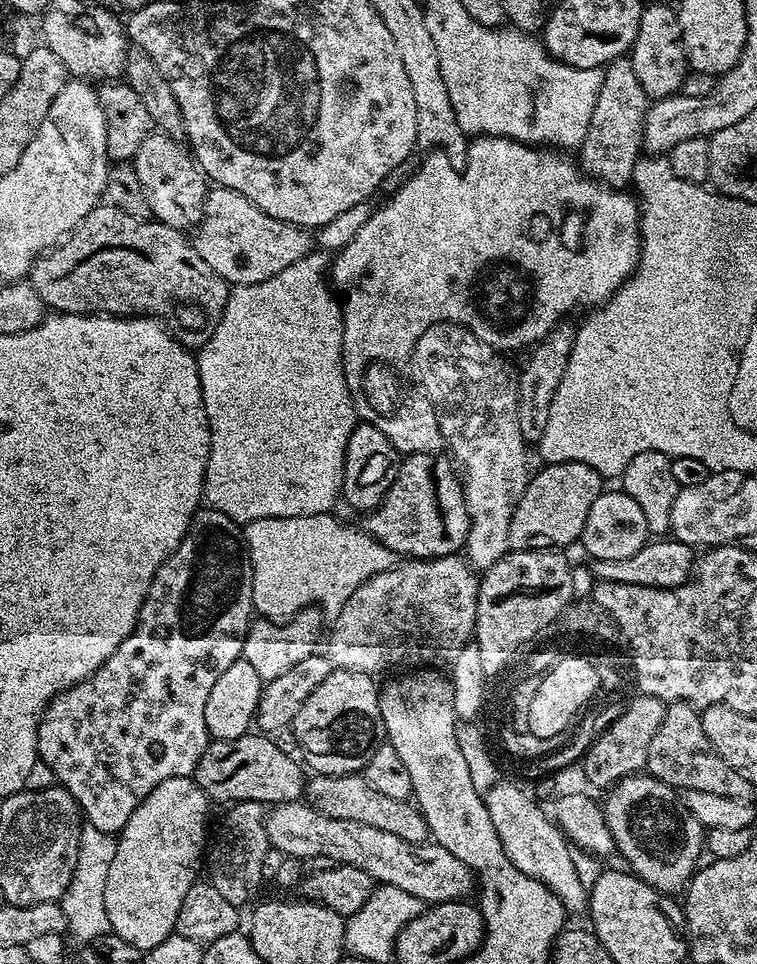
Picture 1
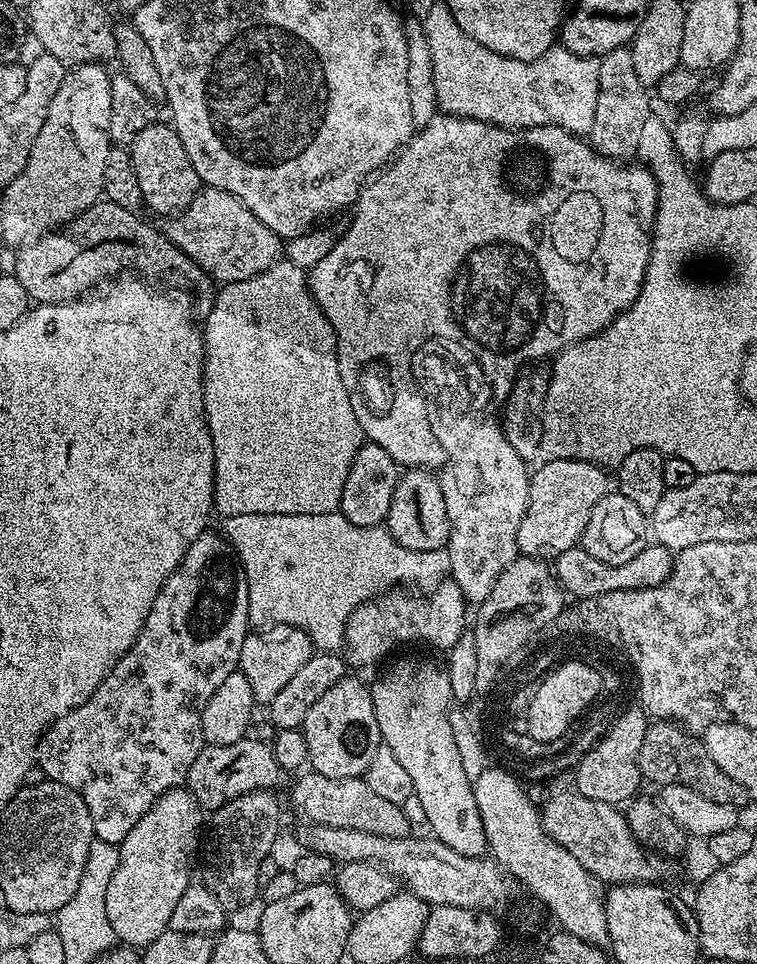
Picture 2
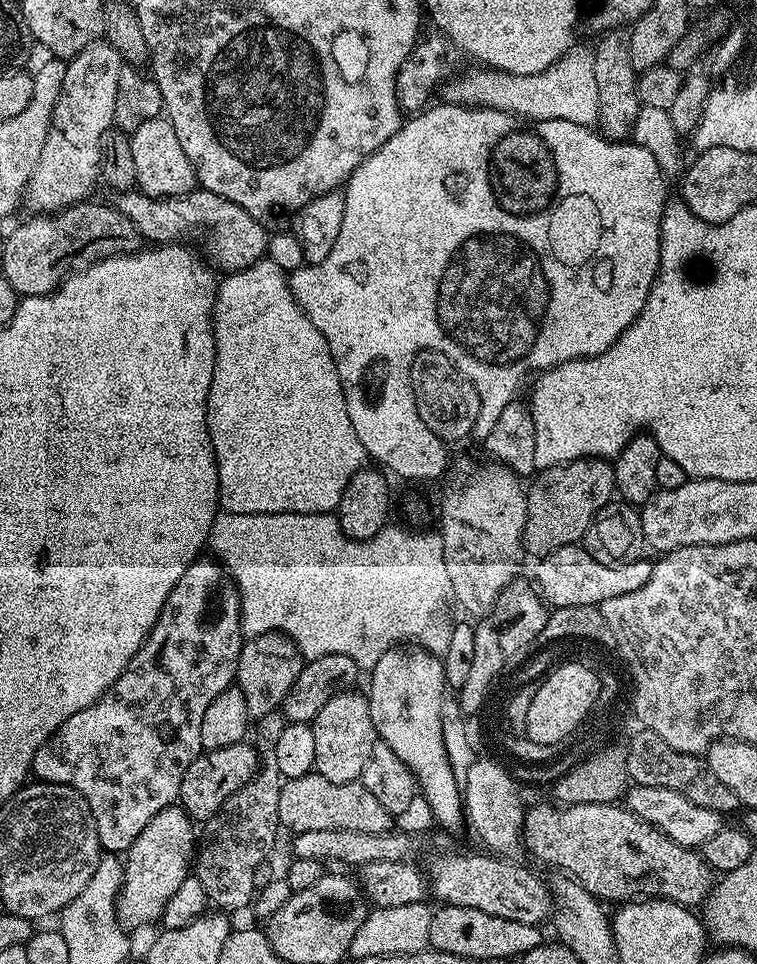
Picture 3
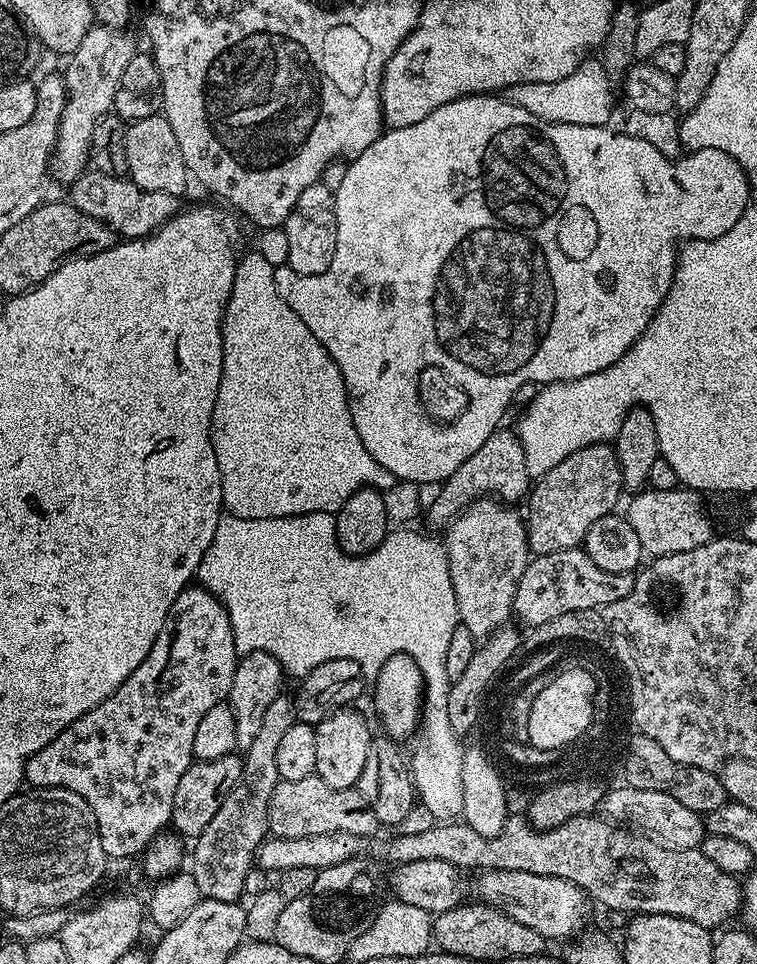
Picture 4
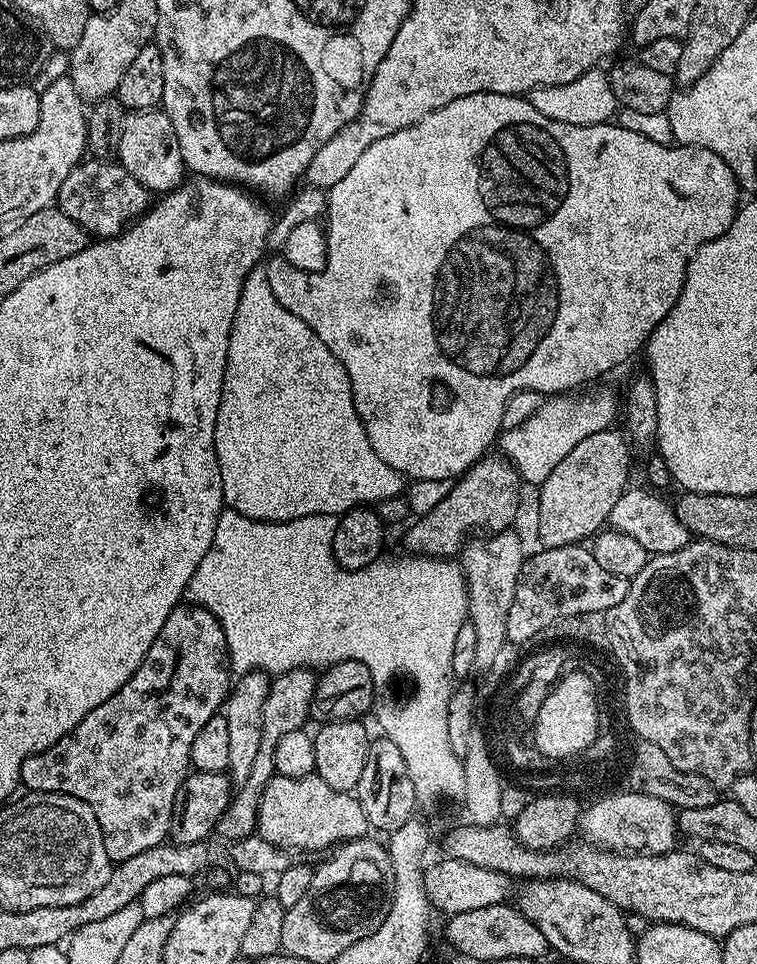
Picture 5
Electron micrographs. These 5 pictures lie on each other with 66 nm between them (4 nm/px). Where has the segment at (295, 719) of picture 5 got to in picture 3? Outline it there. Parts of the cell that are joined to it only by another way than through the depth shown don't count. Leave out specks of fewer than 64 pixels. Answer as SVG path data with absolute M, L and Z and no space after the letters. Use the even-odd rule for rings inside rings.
M279 711L255 721L254 732L260 737L254 740L254 747L262 766L257 767L256 775L246 782L246 786L230 794L230 798L226 798L220 809L207 820L203 825L204 837L199 837L195 849L194 874L198 882L202 882L202 890L206 890L209 901L215 907L216 904L220 907L217 909L228 914L253 903L258 891L254 886L254 870L269 859L268 851L276 844L276 831L282 828L278 818L282 777L275 757L275 746L285 725L286 721Z

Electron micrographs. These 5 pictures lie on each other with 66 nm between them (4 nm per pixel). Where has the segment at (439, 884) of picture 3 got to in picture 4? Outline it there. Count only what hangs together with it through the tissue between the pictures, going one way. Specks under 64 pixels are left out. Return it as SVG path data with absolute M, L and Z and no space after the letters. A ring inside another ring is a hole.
M494 870L481 871L476 880L476 892L479 903L497 908L502 914L514 918L514 922L522 922L522 926L530 926L544 936L545 941L571 941L585 931L584 923L588 920L590 901L585 892L574 882L566 882L566 878L554 878L546 874L526 874L526 870Z

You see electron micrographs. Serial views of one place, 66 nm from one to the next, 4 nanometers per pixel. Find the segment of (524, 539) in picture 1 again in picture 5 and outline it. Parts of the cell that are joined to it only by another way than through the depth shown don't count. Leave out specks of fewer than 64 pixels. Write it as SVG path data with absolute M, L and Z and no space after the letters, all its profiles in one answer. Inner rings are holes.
M612 431L595 432L582 438L582 442L578 442L578 446L574 446L574 450L570 450L570 454L566 454L566 458L562 458L562 462L558 462L554 470L550 470L550 478L546 478L546 482L538 486L540 501L536 504L536 532L540 535L539 543L543 547L561 548L580 544L584 539L587 541L595 537L611 521L618 498L622 498L622 494L630 487L628 471L632 468L631 450L633 451L623 431Z

